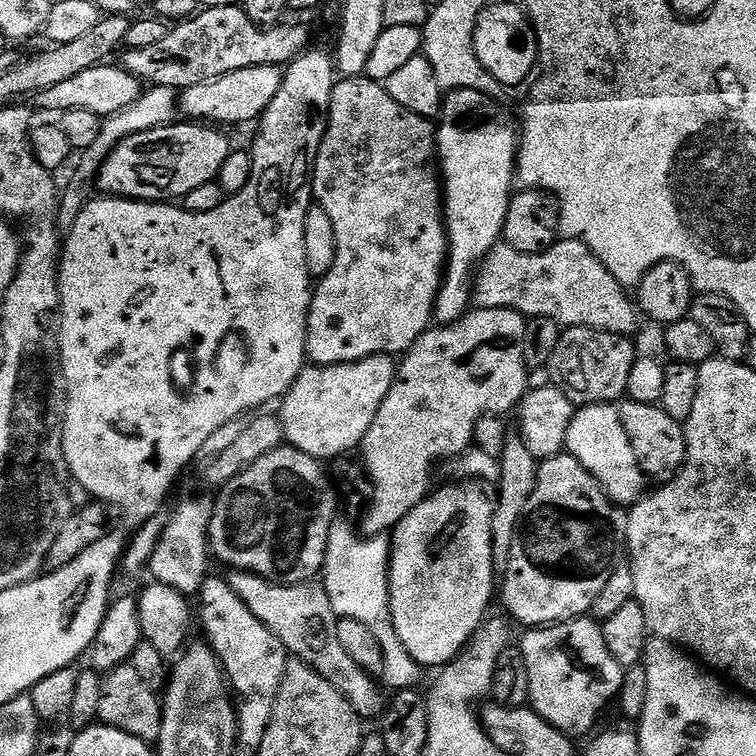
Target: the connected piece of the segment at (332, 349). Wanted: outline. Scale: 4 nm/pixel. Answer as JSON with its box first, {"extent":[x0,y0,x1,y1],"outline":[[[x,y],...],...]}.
{"extent":[308,78,448,366],"outline":[[[340,78],[332,85],[332,97],[330,98],[330,106],[328,107],[328,129],[324,132],[322,138],[322,146],[316,155],[316,165],[312,168],[310,183],[312,185],[312,195],[315,203],[322,210],[326,210],[326,214],[330,214],[330,222],[334,222],[334,238],[336,239],[336,264],[328,271],[326,279],[323,281],[324,289],[313,291],[312,306],[308,311],[308,360],[313,365],[323,366],[325,364],[349,364],[350,362],[358,362],[362,358],[370,358],[371,356],[390,356],[395,357],[396,352],[399,354],[407,353],[408,349],[414,347],[418,342],[418,338],[434,324],[434,313],[436,311],[436,299],[440,293],[440,286],[444,283],[444,270],[448,263],[448,229],[444,222],[444,201],[442,199],[442,177],[438,171],[438,157],[436,155],[436,129],[437,125],[433,121],[426,119],[424,116],[414,114],[410,110],[406,110],[406,106],[398,106],[398,102],[394,102],[394,98],[390,98],[390,94],[386,94],[383,83],[367,78]]]}

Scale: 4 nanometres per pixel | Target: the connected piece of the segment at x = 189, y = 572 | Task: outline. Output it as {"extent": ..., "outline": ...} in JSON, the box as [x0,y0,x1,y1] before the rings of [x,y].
{"extent":[150,500,210,594],"outline":[[[188,500],[176,513],[167,517],[164,533],[152,555],[150,572],[161,584],[185,594],[199,593],[204,581],[210,575],[210,541],[208,539],[208,522],[210,508],[200,500]]]}

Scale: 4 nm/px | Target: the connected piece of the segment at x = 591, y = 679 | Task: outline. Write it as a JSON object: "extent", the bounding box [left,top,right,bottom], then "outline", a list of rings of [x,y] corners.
{"extent":[518,618,626,737],"outline":[[[577,618],[547,626],[532,626],[525,632],[528,633],[521,640],[519,637],[518,647],[522,650],[522,658],[526,658],[530,678],[528,704],[550,726],[568,737],[587,737],[597,727],[595,724],[604,707],[619,697],[626,671],[614,662],[614,654],[610,654],[606,647],[603,627],[591,618]]]}

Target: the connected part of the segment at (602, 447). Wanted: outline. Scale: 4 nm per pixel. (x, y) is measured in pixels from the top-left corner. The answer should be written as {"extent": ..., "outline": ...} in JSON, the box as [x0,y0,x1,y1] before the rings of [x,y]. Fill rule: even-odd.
{"extent":[566,404,646,506],"outline":[[[590,404],[581,407],[570,422],[566,452],[593,476],[613,504],[631,506],[645,495],[646,477],[638,466],[638,458],[634,454],[634,446],[630,446],[630,438],[626,438],[619,407],[612,404]]]}

